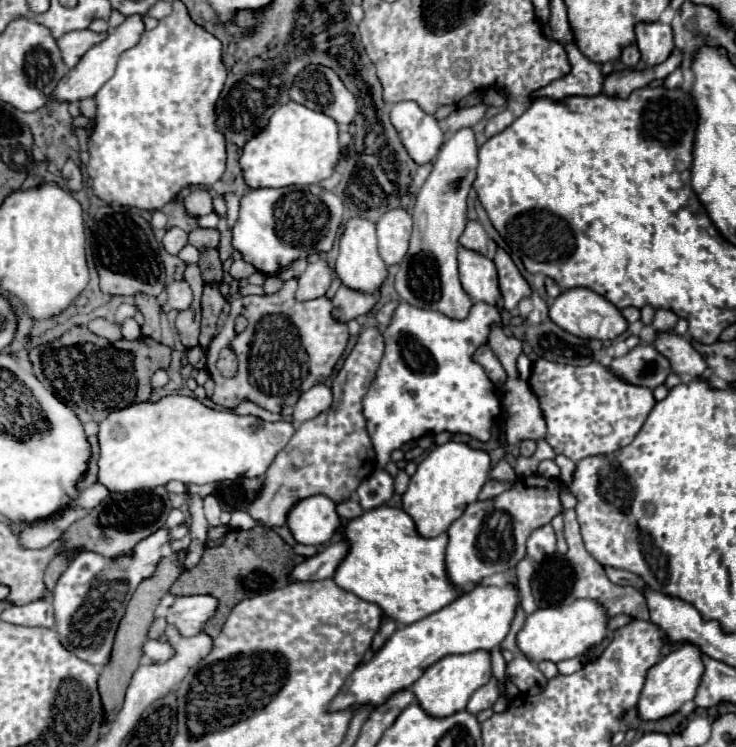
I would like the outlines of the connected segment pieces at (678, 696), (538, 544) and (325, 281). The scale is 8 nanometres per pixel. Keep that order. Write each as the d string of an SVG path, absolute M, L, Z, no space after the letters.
M685 643L681 649L671 651L665 659L661 659L657 665L653 665L647 671L645 687L643 687L639 703L637 703L639 719L657 721L657 719L677 713L685 703L693 701L701 675L703 675L703 663L701 663L701 651L697 645Z
M551 525L539 527L527 539L527 555L533 561L543 561L543 557L555 553L555 531Z
M315 257L305 273L299 277L297 301L311 301L323 297L333 281L333 269L327 265L323 257Z

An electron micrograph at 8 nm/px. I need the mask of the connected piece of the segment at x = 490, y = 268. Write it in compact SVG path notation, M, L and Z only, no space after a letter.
M459 249L459 277L465 293L473 301L483 301L489 305L497 305L501 299L497 269L491 259L485 255L477 255L475 251Z

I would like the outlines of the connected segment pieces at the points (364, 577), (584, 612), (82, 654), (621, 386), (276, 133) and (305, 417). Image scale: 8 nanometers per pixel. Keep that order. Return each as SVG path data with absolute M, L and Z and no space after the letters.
M381 505L365 511L361 517L349 521L345 535L353 539L353 547L349 549L345 563L337 567L335 583L365 601L379 605L401 625L415 623L467 593L467 589L453 585L445 571L447 533L431 539L421 537L415 521L403 509Z
M575 599L573 603L563 603L559 607L537 609L535 613L527 615L523 629L517 633L517 647L529 661L535 663L559 663L563 659L573 659L605 639L607 621L609 617L605 615L605 609L589 599Z
M159 529L151 537L143 539L135 549L131 557L121 559L105 559L97 553L85 551L77 555L69 567L59 577L51 605L55 615L55 629L59 633L61 645L77 655L79 659L103 667L111 657L113 637L117 631L117 625L125 613L125 607L135 591L135 587L141 583L141 579L153 575L153 567L157 565L157 559L163 557L163 547L169 541L167 529Z
M539 359L533 365L529 383L539 397L547 421L547 443L555 453L565 455L575 463L629 445L655 405L651 389L629 385L599 363L573 367Z
M295 101L281 105L265 131L255 135L239 159L245 183L251 189L257 187L287 187L287 185L311 185L331 177L341 157L339 125L325 113L307 109Z
M327 385L311 387L295 403L293 421L295 423L303 423L303 421L309 421L309 419L317 417L321 411L331 407L331 401L333 401L333 397L331 397L331 389Z

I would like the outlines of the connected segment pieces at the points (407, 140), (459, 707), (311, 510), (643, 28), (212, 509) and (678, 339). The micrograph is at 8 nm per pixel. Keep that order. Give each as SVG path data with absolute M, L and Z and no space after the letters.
M413 101L395 103L391 109L391 123L417 165L431 163L445 141L445 131L439 121L427 113L423 117L421 107Z
M473 651L467 655L449 655L433 663L423 677L413 683L411 691L417 705L431 717L449 717L457 711L463 711L469 697L491 679L491 659L487 651Z
M325 495L303 499L297 503L297 507L293 507L287 519L287 527L291 529L297 543L315 547L329 543L339 525L341 519L335 511L335 503Z
M637 23L637 47L641 51L641 59L647 67L655 67L663 63L675 49L673 45L673 29L671 25L655 23Z
M207 495L207 497L205 497L205 517L207 517L207 521L209 521L211 527L219 527L219 525L221 525L219 513L221 513L219 501L217 501L213 495Z
M661 333L657 337L657 341L655 341L655 349L669 359L671 369L677 375L685 375L687 373L693 379L701 379L705 369L707 369L705 359L681 335Z

